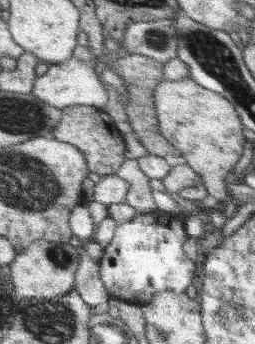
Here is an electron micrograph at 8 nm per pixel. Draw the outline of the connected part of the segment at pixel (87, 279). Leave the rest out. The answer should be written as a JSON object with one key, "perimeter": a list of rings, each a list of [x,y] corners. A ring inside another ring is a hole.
{"perimeter":[[[85,245],[81,246],[80,249],[83,263],[80,265],[77,273],[75,289],[81,293],[81,297],[89,305],[94,307],[109,301],[109,294],[107,294],[107,288],[103,286],[99,277],[99,263],[96,263],[95,259],[91,258]]]}

